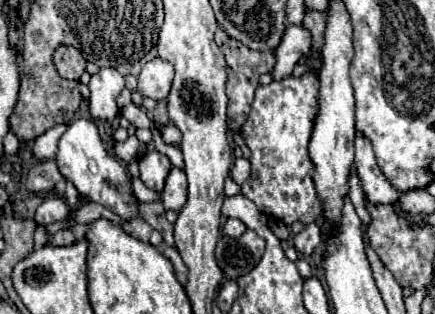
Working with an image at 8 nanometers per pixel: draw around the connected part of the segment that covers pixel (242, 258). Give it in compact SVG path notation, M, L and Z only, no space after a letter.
M246 230L240 238L222 236L216 246L216 262L228 280L248 274L260 262L262 254L264 240L252 230Z

